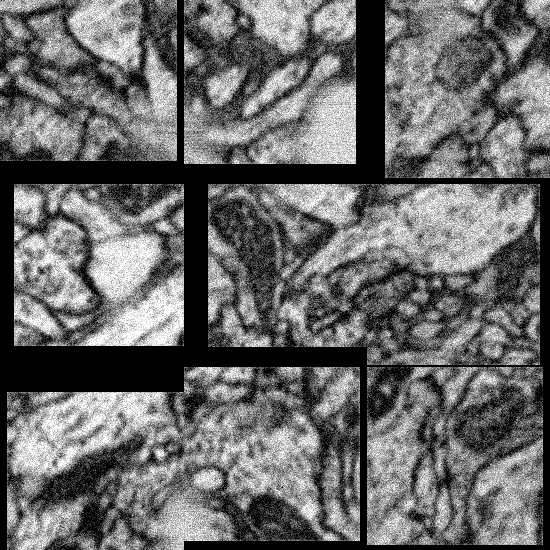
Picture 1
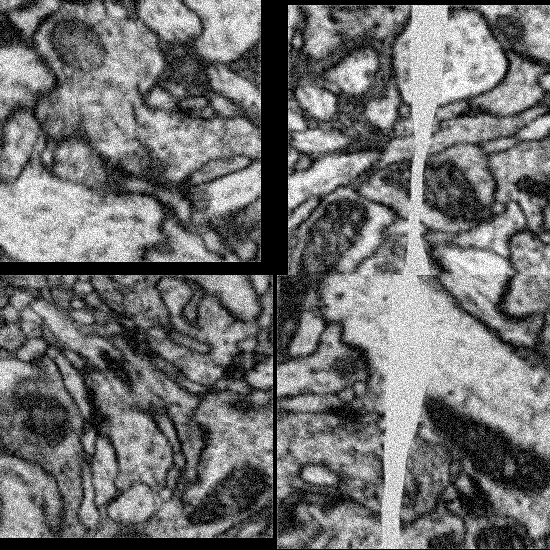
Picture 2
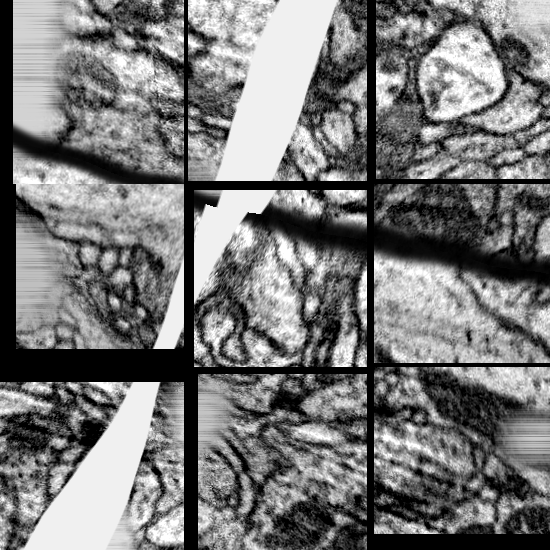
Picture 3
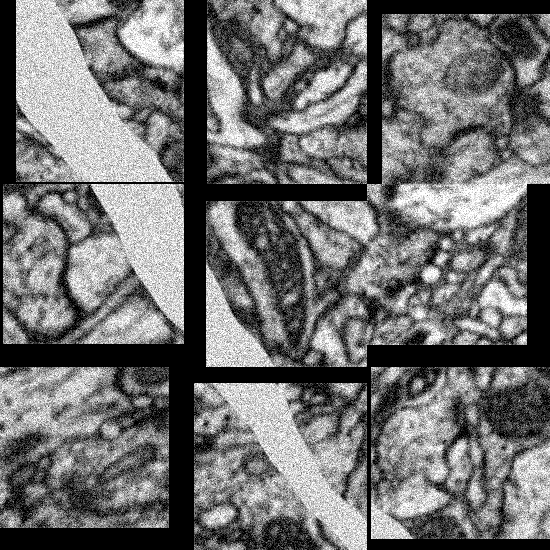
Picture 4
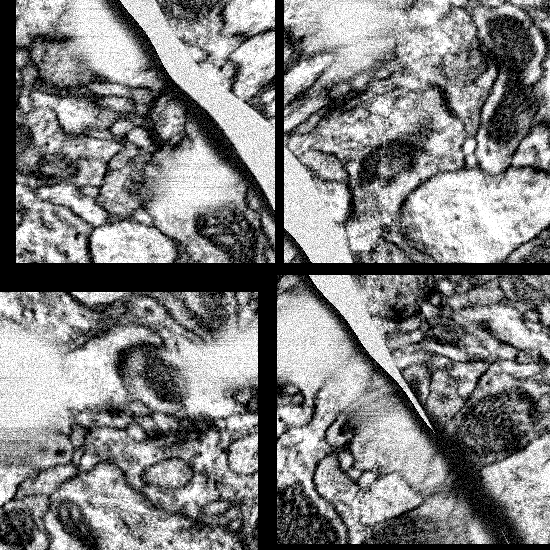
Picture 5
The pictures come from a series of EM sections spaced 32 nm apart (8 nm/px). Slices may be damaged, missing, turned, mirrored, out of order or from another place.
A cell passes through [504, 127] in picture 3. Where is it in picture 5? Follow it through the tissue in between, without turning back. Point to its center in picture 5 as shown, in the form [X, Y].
[59, 59]

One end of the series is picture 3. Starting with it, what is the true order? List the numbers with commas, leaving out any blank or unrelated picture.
3, 2, 1, 4, 5

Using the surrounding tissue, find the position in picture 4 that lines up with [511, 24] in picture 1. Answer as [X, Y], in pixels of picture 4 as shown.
[520, 39]

